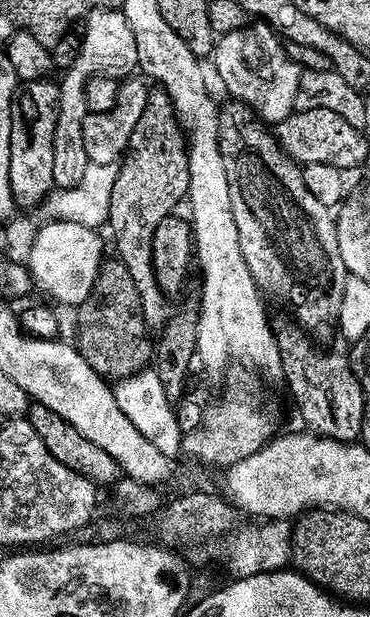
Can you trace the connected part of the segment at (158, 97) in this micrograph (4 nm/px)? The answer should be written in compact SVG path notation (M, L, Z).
M155 87L148 92L145 111L141 111L141 119L137 119L137 127L133 127L127 151L118 166L119 174L113 183L106 222L115 236L118 260L131 273L132 280L140 290L153 290L148 293L147 299L145 295L141 305L143 320L151 327L162 327L169 318L167 305L159 301L160 292L155 290L155 271L151 268L151 236L157 223L161 223L161 219L168 216L174 210L171 208L179 200L182 202L188 192L188 154L183 145L179 146L170 137L171 121L167 118L167 113L171 108L171 98L162 88Z

